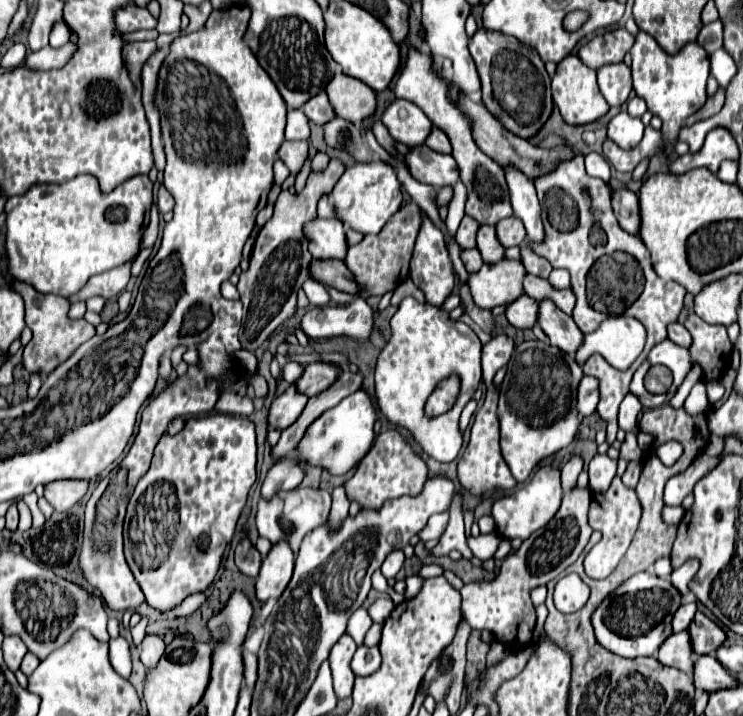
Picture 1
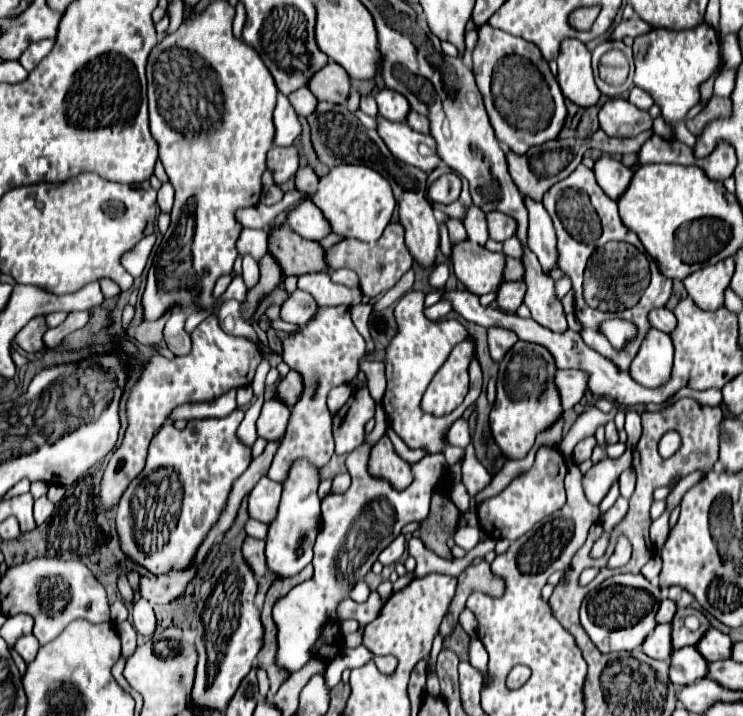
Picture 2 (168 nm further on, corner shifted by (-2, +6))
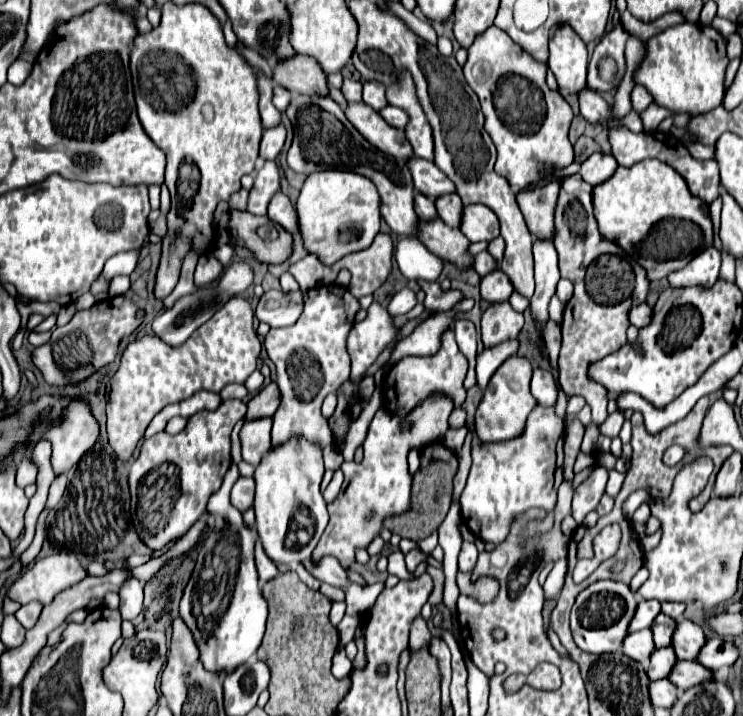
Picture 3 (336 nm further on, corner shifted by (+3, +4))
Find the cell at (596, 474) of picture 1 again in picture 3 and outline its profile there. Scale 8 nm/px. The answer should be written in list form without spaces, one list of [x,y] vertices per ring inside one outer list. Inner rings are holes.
[[[597,465],[591,475],[575,489],[575,497],[573,497],[573,519],[581,525],[583,517],[593,511],[603,493],[605,493],[605,485],[607,485],[607,479],[609,479],[609,469]]]

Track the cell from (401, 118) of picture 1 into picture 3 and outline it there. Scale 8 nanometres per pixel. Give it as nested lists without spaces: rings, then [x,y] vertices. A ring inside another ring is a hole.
[[[367,81],[363,85],[363,103],[367,103],[375,111],[381,111],[387,105],[385,87],[381,83],[377,83],[377,81]]]

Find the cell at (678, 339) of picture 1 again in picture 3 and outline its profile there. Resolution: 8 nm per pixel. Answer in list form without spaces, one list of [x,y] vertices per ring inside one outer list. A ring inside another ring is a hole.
[[[641,303],[641,305],[633,307],[631,313],[629,313],[631,325],[635,325],[635,327],[639,327],[639,329],[643,329],[645,325],[649,325],[651,319],[653,319],[653,309],[651,309],[647,303]]]

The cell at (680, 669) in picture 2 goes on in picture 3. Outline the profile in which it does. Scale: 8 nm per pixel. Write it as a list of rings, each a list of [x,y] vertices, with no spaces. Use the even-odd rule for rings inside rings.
[[[671,647],[655,649],[653,655],[651,655],[651,665],[649,665],[649,677],[651,677],[651,681],[669,677],[669,669],[673,669],[673,663],[677,663],[677,657],[675,657]]]

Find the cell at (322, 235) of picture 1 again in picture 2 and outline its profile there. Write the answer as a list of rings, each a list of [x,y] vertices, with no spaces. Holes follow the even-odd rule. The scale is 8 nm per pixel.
[[[304,201],[294,207],[288,213],[286,223],[292,231],[310,241],[320,241],[330,233],[330,225],[326,223],[326,219],[322,219],[322,211],[318,211],[318,207],[314,207],[314,203],[310,201]]]

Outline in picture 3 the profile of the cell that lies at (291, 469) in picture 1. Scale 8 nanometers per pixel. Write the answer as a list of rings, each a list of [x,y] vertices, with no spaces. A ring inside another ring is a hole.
[[[321,285],[321,287],[309,289],[305,293],[305,309],[295,325],[285,327],[285,329],[271,329],[265,335],[265,349],[269,353],[269,359],[275,365],[277,385],[281,389],[281,405],[273,415],[273,431],[271,431],[271,437],[273,437],[271,447],[273,449],[277,445],[283,445],[285,441],[289,441],[289,437],[305,437],[307,441],[317,441],[317,445],[321,445],[321,447],[327,447],[329,443],[333,443],[329,419],[325,419],[321,415],[321,403],[329,393],[337,391],[343,381],[349,379],[351,357],[347,351],[347,335],[355,323],[353,317],[357,313],[357,309],[359,309],[359,303],[349,293],[349,289],[337,287],[337,285]]]

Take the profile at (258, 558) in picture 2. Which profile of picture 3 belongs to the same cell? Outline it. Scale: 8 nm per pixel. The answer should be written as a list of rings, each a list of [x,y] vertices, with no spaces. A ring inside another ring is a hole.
[[[259,541],[255,543],[255,565],[257,565],[261,581],[269,581],[269,579],[273,579],[279,573],[277,567],[275,567],[275,563],[265,555],[265,551],[263,551],[263,547],[261,547]]]

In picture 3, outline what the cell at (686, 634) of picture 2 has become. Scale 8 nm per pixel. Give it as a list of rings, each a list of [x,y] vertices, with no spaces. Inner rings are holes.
[[[659,613],[655,623],[651,625],[653,631],[653,641],[655,647],[669,647],[669,641],[673,641],[673,629],[677,627],[677,621],[673,621],[671,617],[665,617],[665,613]]]

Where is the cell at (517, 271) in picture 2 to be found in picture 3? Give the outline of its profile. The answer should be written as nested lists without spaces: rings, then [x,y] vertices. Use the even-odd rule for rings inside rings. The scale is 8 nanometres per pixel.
[[[483,251],[483,253],[479,253],[477,257],[475,257],[475,263],[473,263],[473,269],[481,275],[481,277],[485,277],[487,273],[491,273],[493,269],[497,269],[499,265],[497,265],[497,261],[493,261],[493,257],[489,257],[489,253],[487,251]]]

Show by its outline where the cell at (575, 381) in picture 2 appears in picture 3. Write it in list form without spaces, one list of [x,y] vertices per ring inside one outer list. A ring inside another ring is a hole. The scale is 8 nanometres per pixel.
[[[535,369],[531,379],[531,393],[539,401],[539,405],[553,407],[559,395],[559,381],[549,369]]]

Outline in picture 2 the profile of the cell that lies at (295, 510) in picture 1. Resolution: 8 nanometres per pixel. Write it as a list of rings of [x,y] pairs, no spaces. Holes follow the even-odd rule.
[[[262,477],[248,495],[250,517],[262,523],[270,523],[270,519],[274,519],[274,511],[278,511],[278,499],[282,495],[280,491],[282,491],[280,483]]]

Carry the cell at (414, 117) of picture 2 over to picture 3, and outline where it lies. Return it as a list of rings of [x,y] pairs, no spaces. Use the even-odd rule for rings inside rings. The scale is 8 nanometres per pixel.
[[[387,105],[387,107],[381,109],[379,113],[381,113],[381,117],[383,117],[389,125],[393,125],[393,127],[397,127],[397,129],[405,129],[405,125],[409,123],[409,115],[407,115],[403,109],[397,109],[397,107],[393,107],[393,105]]]

